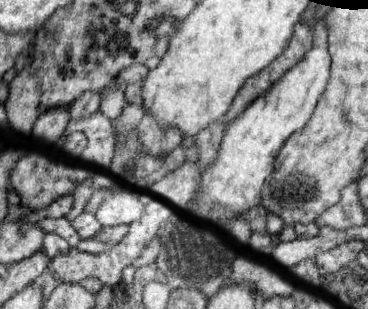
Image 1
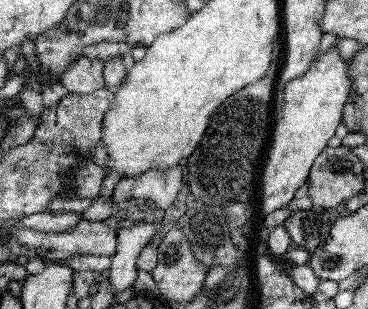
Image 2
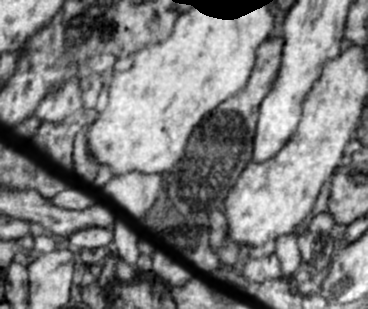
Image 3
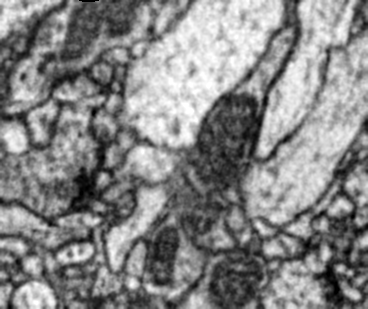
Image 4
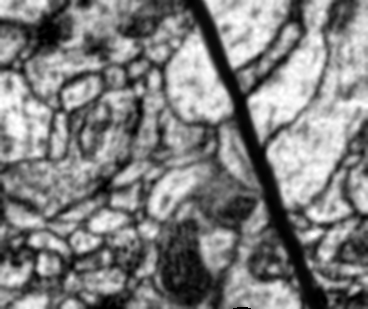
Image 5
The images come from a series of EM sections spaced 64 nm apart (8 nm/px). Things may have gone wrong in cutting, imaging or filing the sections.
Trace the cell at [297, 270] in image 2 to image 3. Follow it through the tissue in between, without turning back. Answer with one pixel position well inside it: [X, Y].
[315, 306]

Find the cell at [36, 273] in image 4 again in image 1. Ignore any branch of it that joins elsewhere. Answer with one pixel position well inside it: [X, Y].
[53, 244]

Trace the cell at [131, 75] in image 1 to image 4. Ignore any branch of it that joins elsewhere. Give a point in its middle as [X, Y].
[120, 56]

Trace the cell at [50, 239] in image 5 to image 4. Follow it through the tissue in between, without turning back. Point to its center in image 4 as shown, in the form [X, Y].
[19, 247]

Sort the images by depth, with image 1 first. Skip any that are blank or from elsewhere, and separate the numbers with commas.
1, 5, 4, 3, 2

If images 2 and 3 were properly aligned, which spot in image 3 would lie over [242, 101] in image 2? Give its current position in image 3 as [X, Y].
[218, 115]

